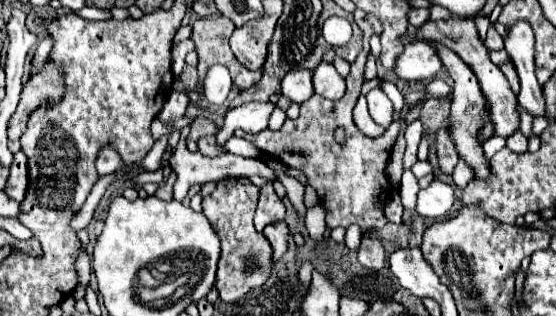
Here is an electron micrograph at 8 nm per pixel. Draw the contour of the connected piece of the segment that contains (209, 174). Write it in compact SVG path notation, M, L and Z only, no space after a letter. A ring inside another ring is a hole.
M189 127L181 130L180 142L177 144L171 160L169 160L171 170L177 174L175 200L181 202L181 200L187 196L187 192L189 192L189 188L191 188L193 184L203 186L203 184L207 184L207 182L221 182L221 180L227 180L227 178L251 178L253 174L259 174L259 176L263 176L263 178L267 178L267 180L271 180L271 182L279 180L279 176L275 174L275 170L273 170L273 168L269 170L269 166L267 166L265 162L257 160L257 158L243 158L243 156L235 156L235 154L223 154L223 156L209 158L209 156L203 156L203 154L199 154L199 152L197 152L197 154L189 152L187 146L185 146L185 138L188 134Z

